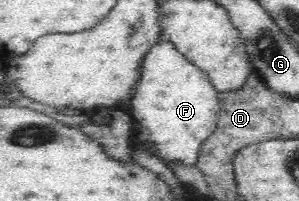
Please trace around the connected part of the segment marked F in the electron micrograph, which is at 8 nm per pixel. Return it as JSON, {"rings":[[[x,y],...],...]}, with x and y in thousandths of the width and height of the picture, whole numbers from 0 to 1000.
{"rings":[[[545,184],[485,269],[472,388],[438,488],[438,587],[458,607],[438,637],[438,697],[478,746],[512,756],[565,836],[652,826],[679,706],[719,657],[732,602],[729,458],[696,368],[639,318]]]}

